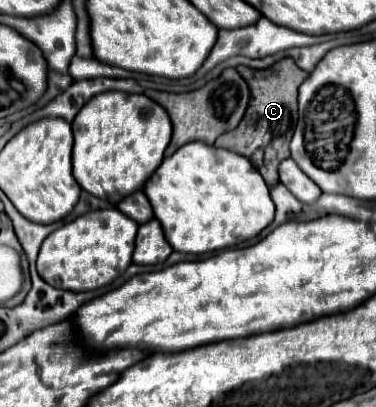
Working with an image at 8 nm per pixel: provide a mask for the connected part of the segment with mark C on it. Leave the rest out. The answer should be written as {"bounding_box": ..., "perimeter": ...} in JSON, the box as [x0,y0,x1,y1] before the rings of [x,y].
{"bounding_box":[216,57,308,187],"perimeter":[[[290,57],[274,63],[268,69],[238,67],[236,71],[246,79],[250,87],[250,105],[240,125],[228,131],[226,135],[220,135],[220,139],[216,139],[216,147],[224,147],[248,157],[260,171],[268,187],[274,187],[278,183],[280,161],[290,157],[288,145],[298,119],[298,87],[308,77],[308,73],[302,71]]]}

